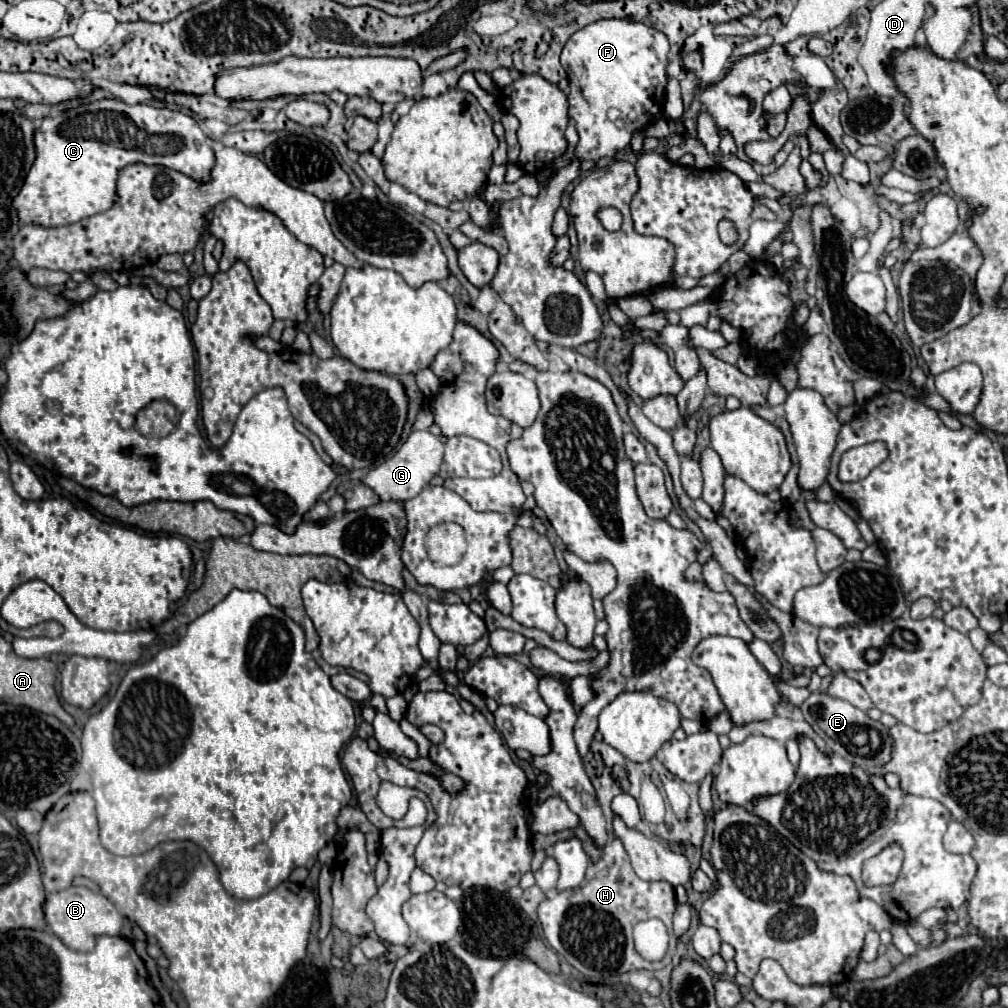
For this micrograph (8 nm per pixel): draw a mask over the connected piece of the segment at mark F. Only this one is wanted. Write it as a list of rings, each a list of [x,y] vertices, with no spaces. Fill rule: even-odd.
[[[598,19],[582,27],[568,39],[568,43],[562,49],[562,65],[570,75],[572,93],[568,95],[568,101],[570,101],[570,117],[576,119],[576,129],[580,135],[580,141],[576,145],[576,157],[580,161],[584,159],[598,161],[602,157],[612,157],[630,143],[634,131],[642,131],[644,127],[662,117],[664,89],[668,83],[666,77],[668,49],[670,45],[662,31],[632,19]],[[610,107],[620,109],[618,125],[610,123],[606,117],[606,111]]]

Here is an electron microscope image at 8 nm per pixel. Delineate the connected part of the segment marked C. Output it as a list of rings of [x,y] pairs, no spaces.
[[[102,99],[84,103],[74,109],[66,109],[54,117],[44,117],[42,125],[34,133],[36,161],[26,175],[26,183],[20,193],[12,199],[14,209],[18,211],[20,225],[42,225],[42,227],[64,227],[78,223],[84,217],[108,211],[118,201],[116,183],[120,169],[146,163],[162,165],[174,171],[180,171],[196,181],[206,181],[214,165],[214,151],[208,143],[208,137],[202,133],[198,123],[172,109],[158,109],[152,105],[126,105],[118,99]]]

